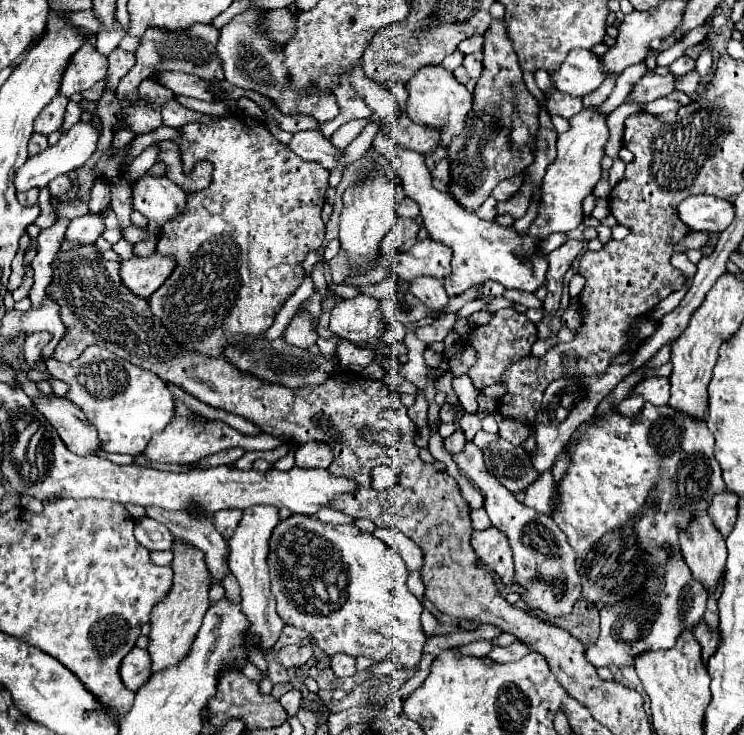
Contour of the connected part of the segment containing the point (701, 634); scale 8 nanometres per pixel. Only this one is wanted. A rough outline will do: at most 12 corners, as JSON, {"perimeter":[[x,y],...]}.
{"perimeter":[[698,623],[696,637],[702,645],[704,663],[718,647],[718,631]]}

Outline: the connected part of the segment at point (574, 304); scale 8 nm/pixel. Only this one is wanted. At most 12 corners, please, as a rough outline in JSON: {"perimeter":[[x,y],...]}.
{"perimeter":[[570,301],[562,315],[562,325],[580,327],[580,303]]}

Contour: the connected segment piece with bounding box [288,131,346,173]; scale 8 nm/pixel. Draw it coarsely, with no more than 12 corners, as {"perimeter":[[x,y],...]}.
{"perimeter":[[320,131],[294,133],[288,147],[298,157],[340,167],[346,151]]}

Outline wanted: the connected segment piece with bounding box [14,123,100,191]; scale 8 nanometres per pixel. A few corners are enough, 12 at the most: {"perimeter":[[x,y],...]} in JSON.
{"perimeter":[[76,123],[54,147],[28,157],[16,191],[46,187],[96,151],[90,123]]}

